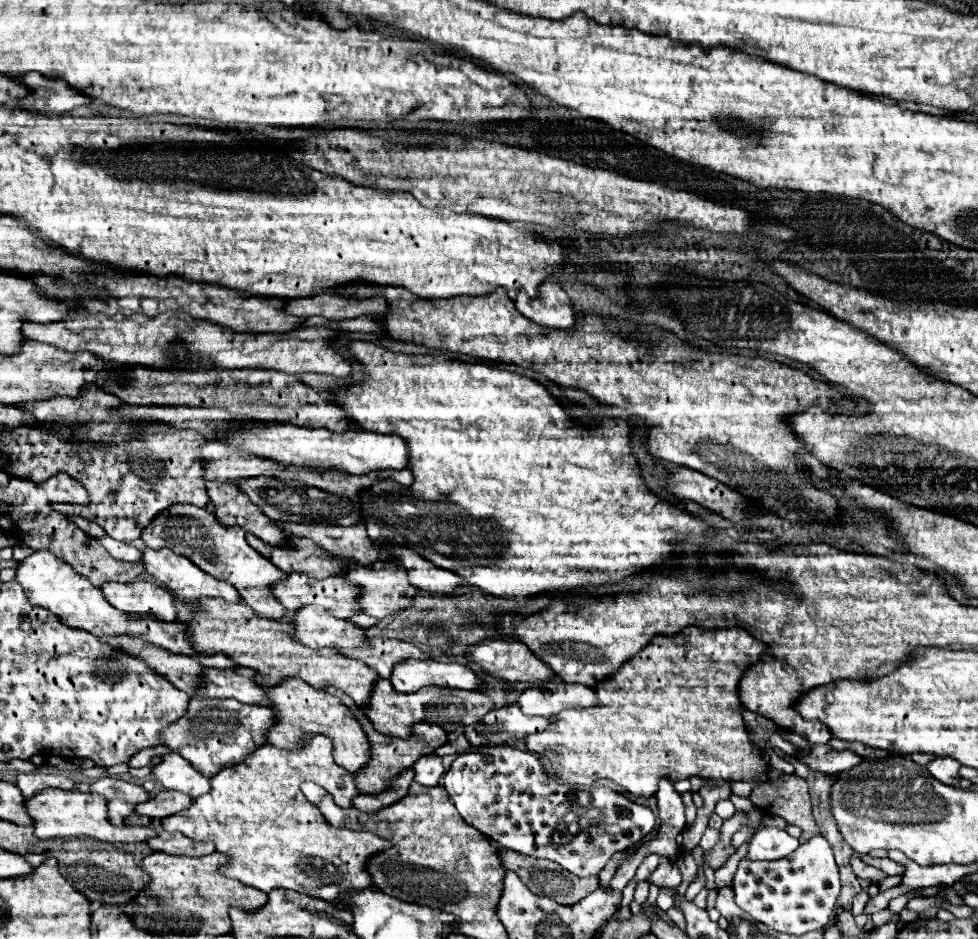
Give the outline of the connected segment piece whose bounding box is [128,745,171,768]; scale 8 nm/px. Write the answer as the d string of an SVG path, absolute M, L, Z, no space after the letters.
M159 745L154 748L144 749L142 751L137 752L135 755L132 756L128 765L132 768L141 768L147 766L152 757L155 755L165 755L170 754L171 750L167 748L167 746Z

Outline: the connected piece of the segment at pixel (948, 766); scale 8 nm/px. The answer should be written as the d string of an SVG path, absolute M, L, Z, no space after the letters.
M935 758L935 760L931 760L925 768L927 768L929 774L931 774L933 778L937 778L939 782L949 784L949 786L955 786L957 780L961 778L961 776L959 776L959 766L961 766L961 764L957 764L957 760L953 760L953 758Z

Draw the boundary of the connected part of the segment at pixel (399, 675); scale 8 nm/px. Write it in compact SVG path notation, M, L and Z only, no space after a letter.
M407 658L393 666L391 684L397 692L417 692L423 686L449 686L477 690L479 678L463 664L443 664L435 660Z

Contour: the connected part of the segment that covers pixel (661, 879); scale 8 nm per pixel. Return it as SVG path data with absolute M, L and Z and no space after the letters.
M663 862L657 866L657 870L649 876L649 882L665 888L679 888L681 884L681 872L673 862Z

